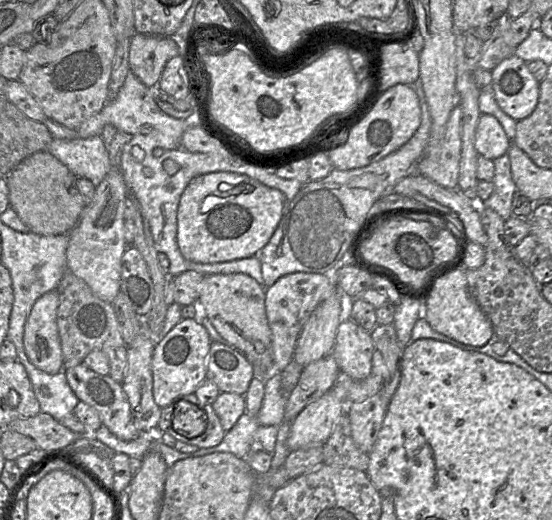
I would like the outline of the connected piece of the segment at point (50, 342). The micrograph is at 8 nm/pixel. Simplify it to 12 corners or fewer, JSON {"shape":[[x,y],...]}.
{"shape":[[57,290],[38,298],[25,323],[30,362],[63,370]]}

